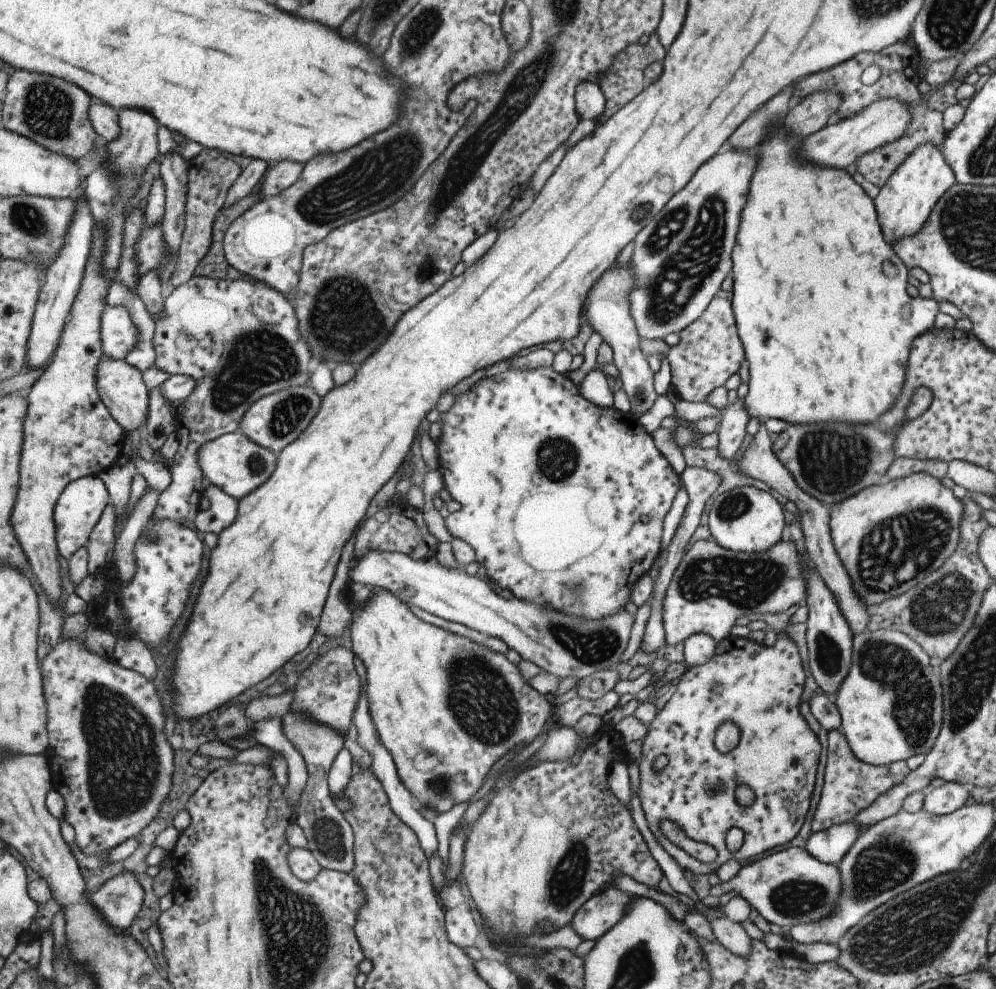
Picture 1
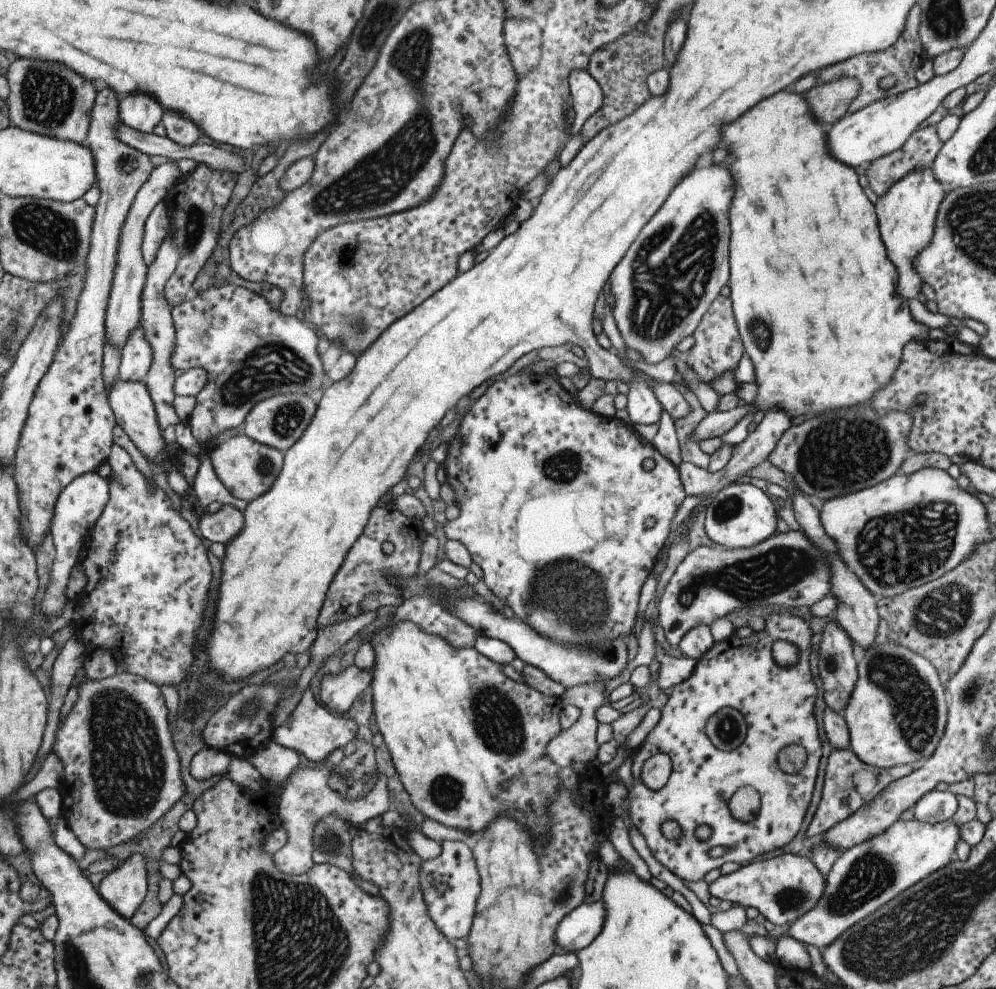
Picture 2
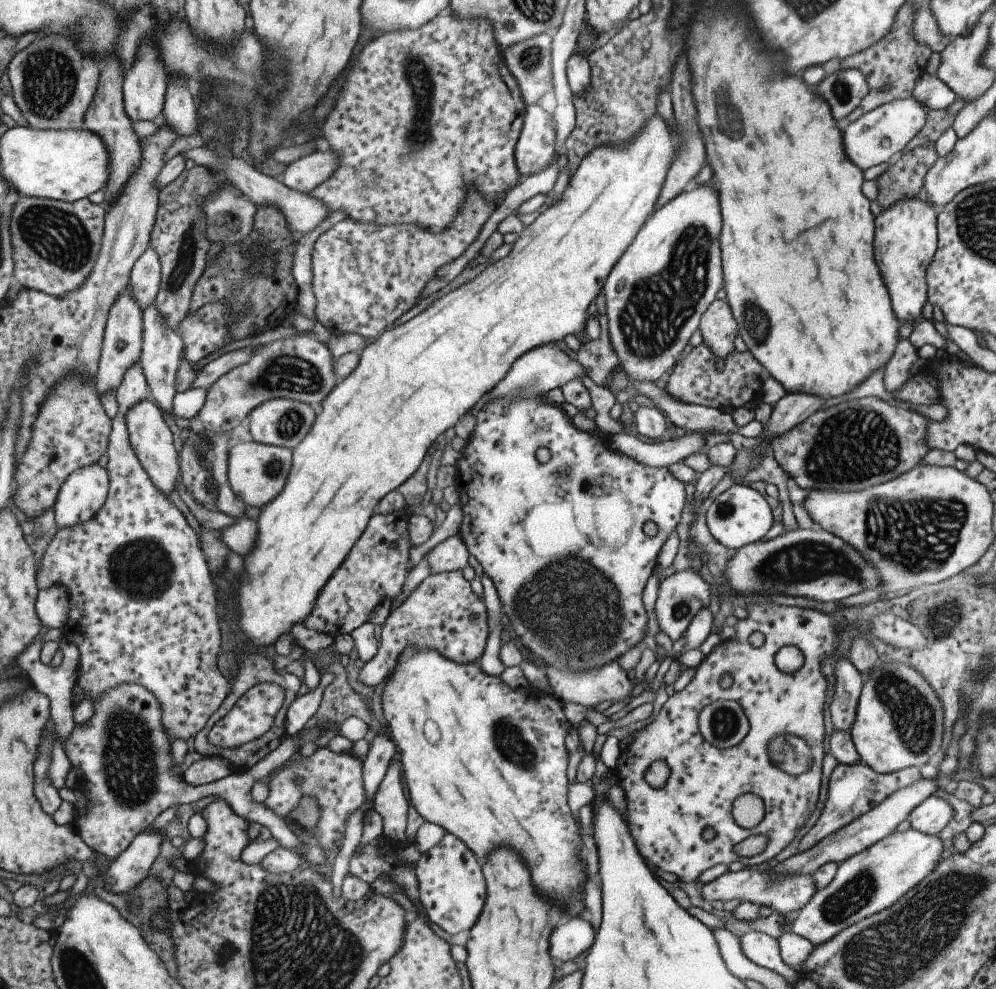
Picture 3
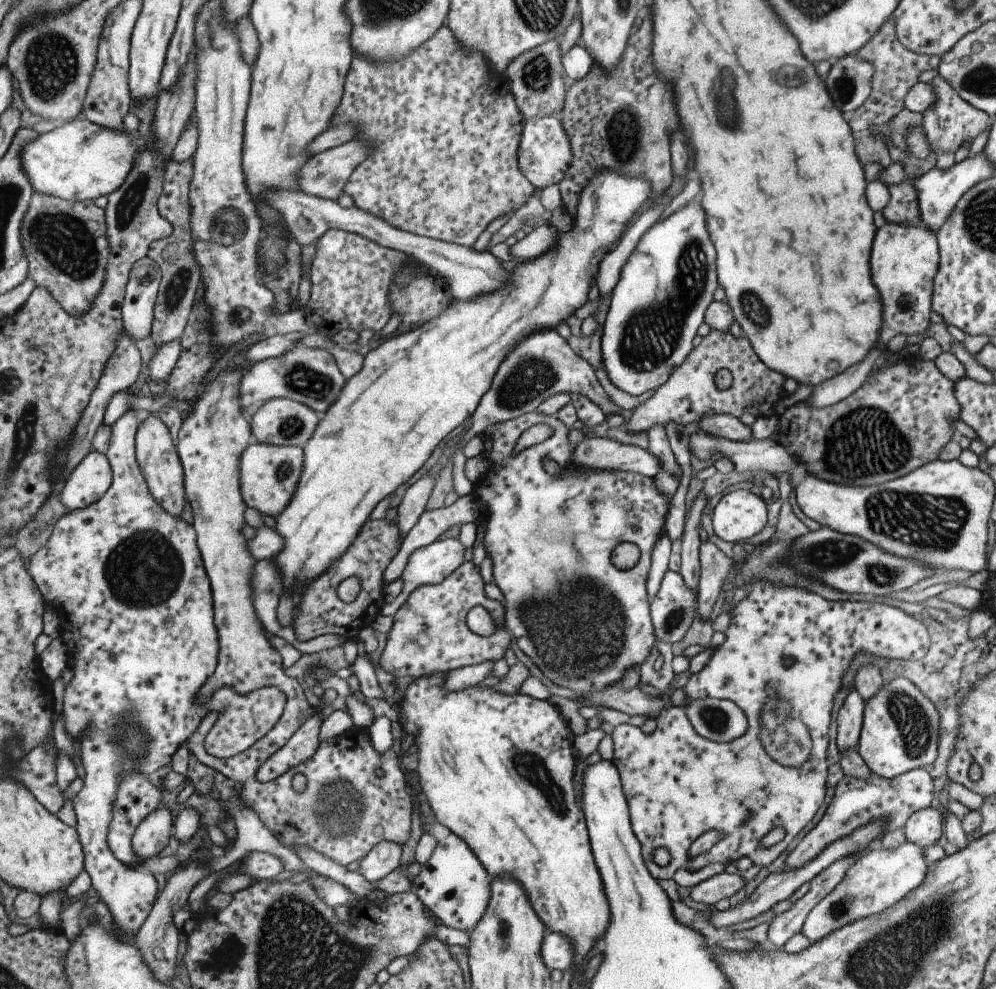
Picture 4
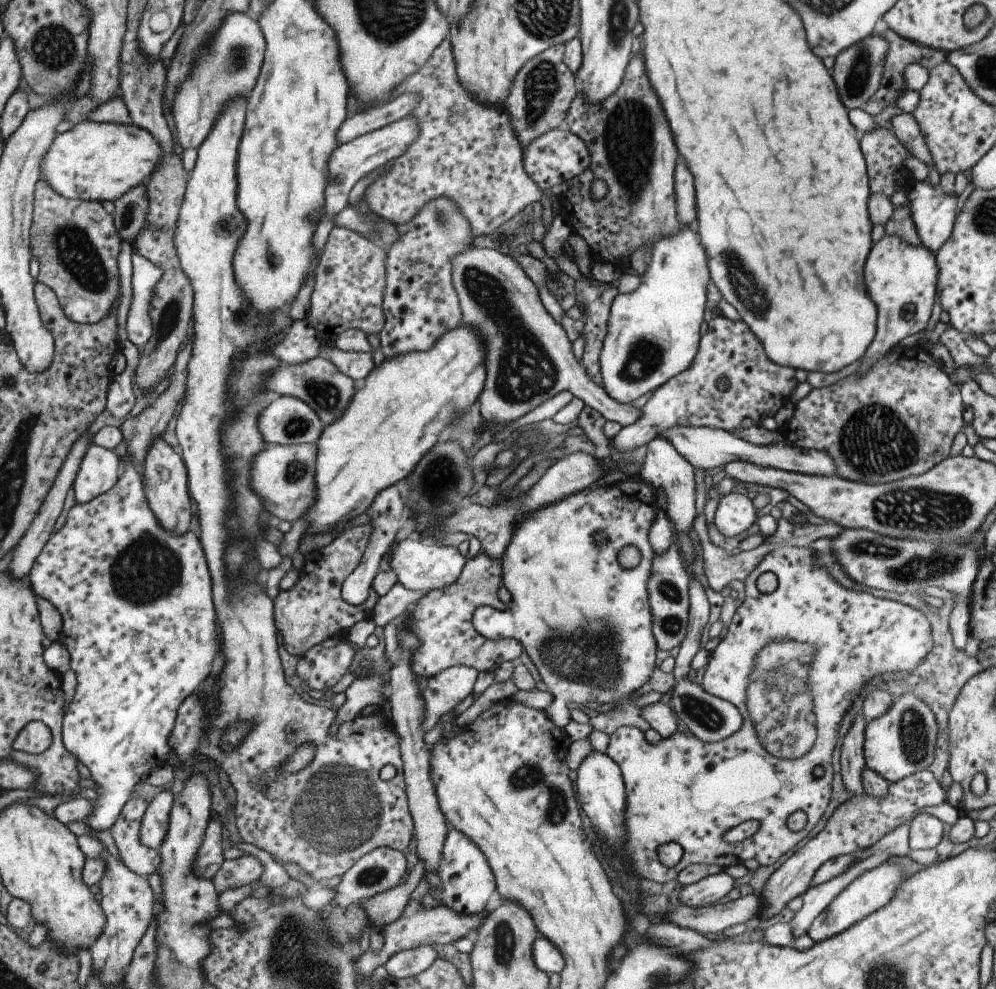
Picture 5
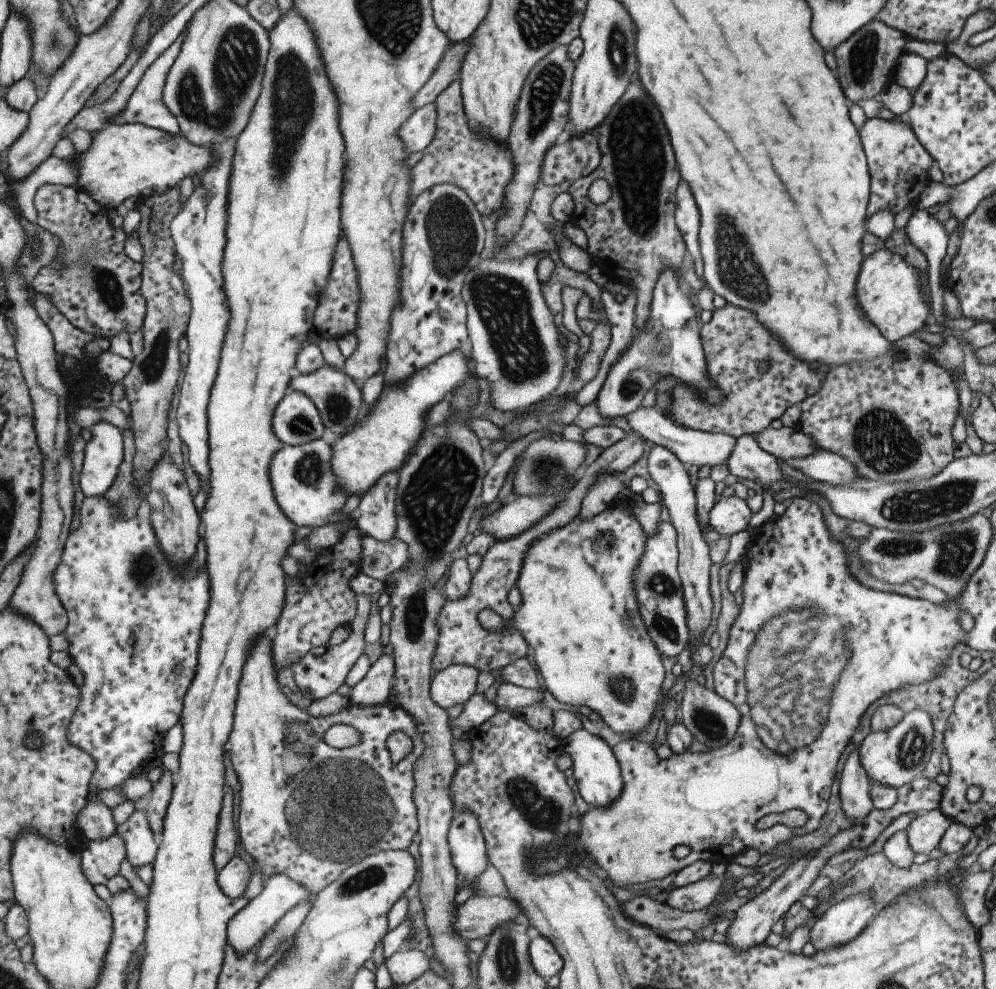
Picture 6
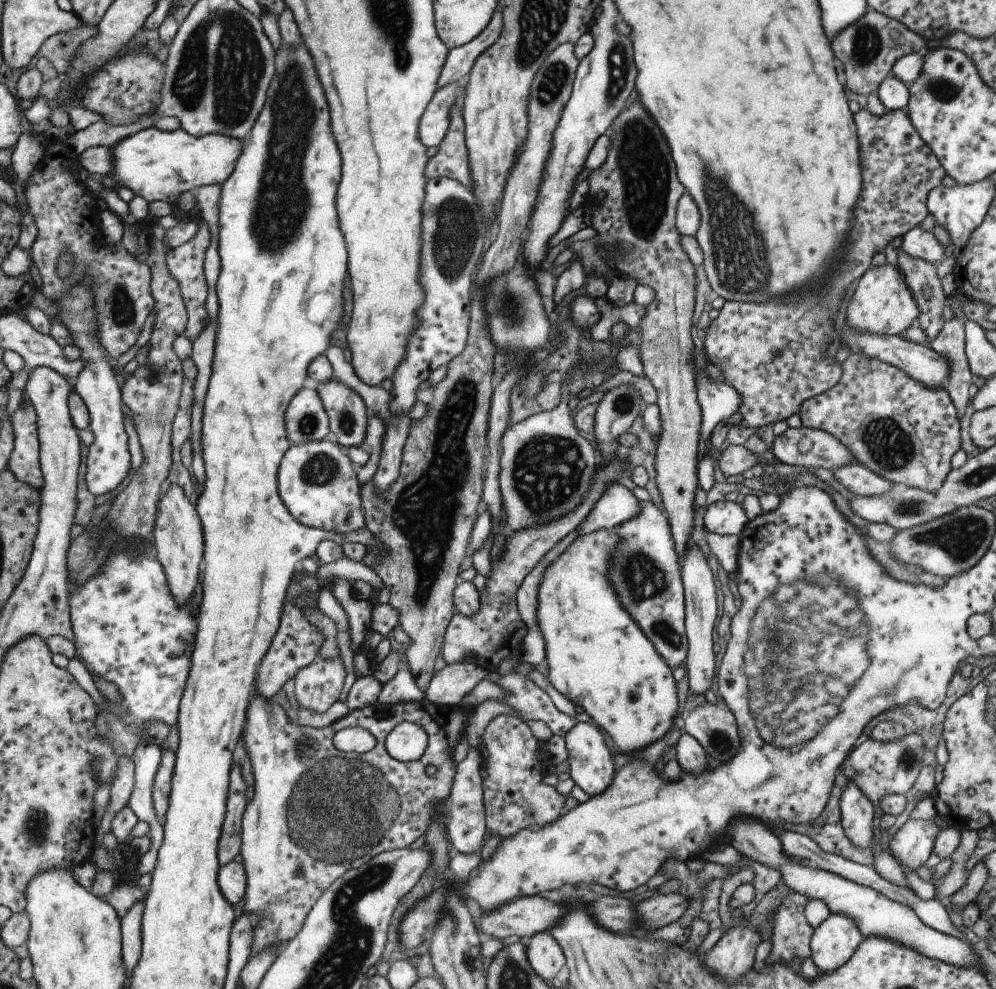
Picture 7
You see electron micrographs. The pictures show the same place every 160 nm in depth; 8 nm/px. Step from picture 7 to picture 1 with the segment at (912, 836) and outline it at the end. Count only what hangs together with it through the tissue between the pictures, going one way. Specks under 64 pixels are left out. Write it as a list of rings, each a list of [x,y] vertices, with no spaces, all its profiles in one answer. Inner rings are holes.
[[[949,781],[939,788],[929,788],[922,800],[922,809],[932,815],[946,815],[965,805],[969,789]]]

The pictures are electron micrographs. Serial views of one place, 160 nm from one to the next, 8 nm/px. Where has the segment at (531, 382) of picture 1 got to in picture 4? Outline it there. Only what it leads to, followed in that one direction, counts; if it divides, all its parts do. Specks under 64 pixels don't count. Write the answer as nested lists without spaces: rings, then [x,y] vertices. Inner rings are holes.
[[[527,412],[521,414],[517,418],[507,420],[504,422],[497,422],[493,424],[488,430],[488,442],[485,449],[480,453],[481,456],[487,458],[489,462],[489,470],[479,481],[473,484],[472,494],[474,495],[475,506],[479,515],[485,523],[483,535],[483,549],[485,550],[486,557],[491,560],[492,566],[492,583],[495,584],[503,594],[504,616],[503,628],[510,633],[510,636],[515,638],[515,642],[519,650],[525,654],[526,657],[531,659],[531,662],[541,671],[543,677],[547,678],[549,682],[561,686],[561,688],[569,688],[571,692],[577,695],[593,694],[603,690],[609,684],[621,682],[623,672],[631,666],[639,666],[641,662],[649,656],[649,650],[654,647],[655,638],[654,632],[649,616],[648,598],[646,596],[645,584],[650,568],[650,556],[655,546],[655,542],[659,540],[659,536],[664,533],[665,516],[669,510],[669,501],[671,497],[667,494],[661,494],[655,484],[653,478],[641,476],[641,474],[632,474],[631,472],[613,471],[613,470],[584,470],[583,468],[575,467],[571,462],[575,444],[569,443],[567,440],[569,428],[562,424],[555,418],[554,415],[546,416],[545,414],[538,414],[534,412]],[[545,418],[553,418],[553,434],[540,444],[525,448],[521,454],[513,454],[513,446],[515,440],[519,438],[519,434],[539,422],[545,422]],[[549,458],[557,463],[560,467],[560,472],[556,477],[549,476],[543,470],[543,460]],[[629,542],[637,546],[639,552],[639,559],[637,564],[629,570],[617,570],[611,563],[611,552],[617,544]]]

